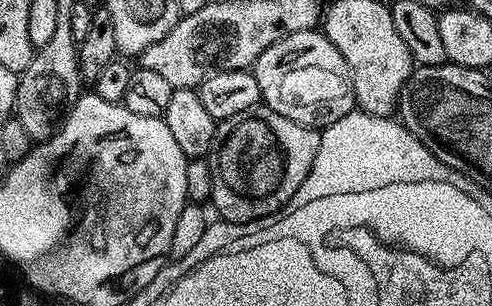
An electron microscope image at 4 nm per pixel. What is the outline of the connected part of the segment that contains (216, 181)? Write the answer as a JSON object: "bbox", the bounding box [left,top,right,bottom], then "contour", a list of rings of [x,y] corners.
{"bbox":[205,106,319,224],"contour":[[[256,106],[241,114],[233,114],[233,118],[218,121],[211,151],[205,160],[211,167],[209,200],[219,211],[218,219],[229,224],[252,224],[254,220],[265,220],[286,208],[293,194],[297,194],[301,182],[305,182],[313,166],[313,158],[317,158],[319,137],[316,129],[306,128],[304,124],[293,122],[266,106]]]}

